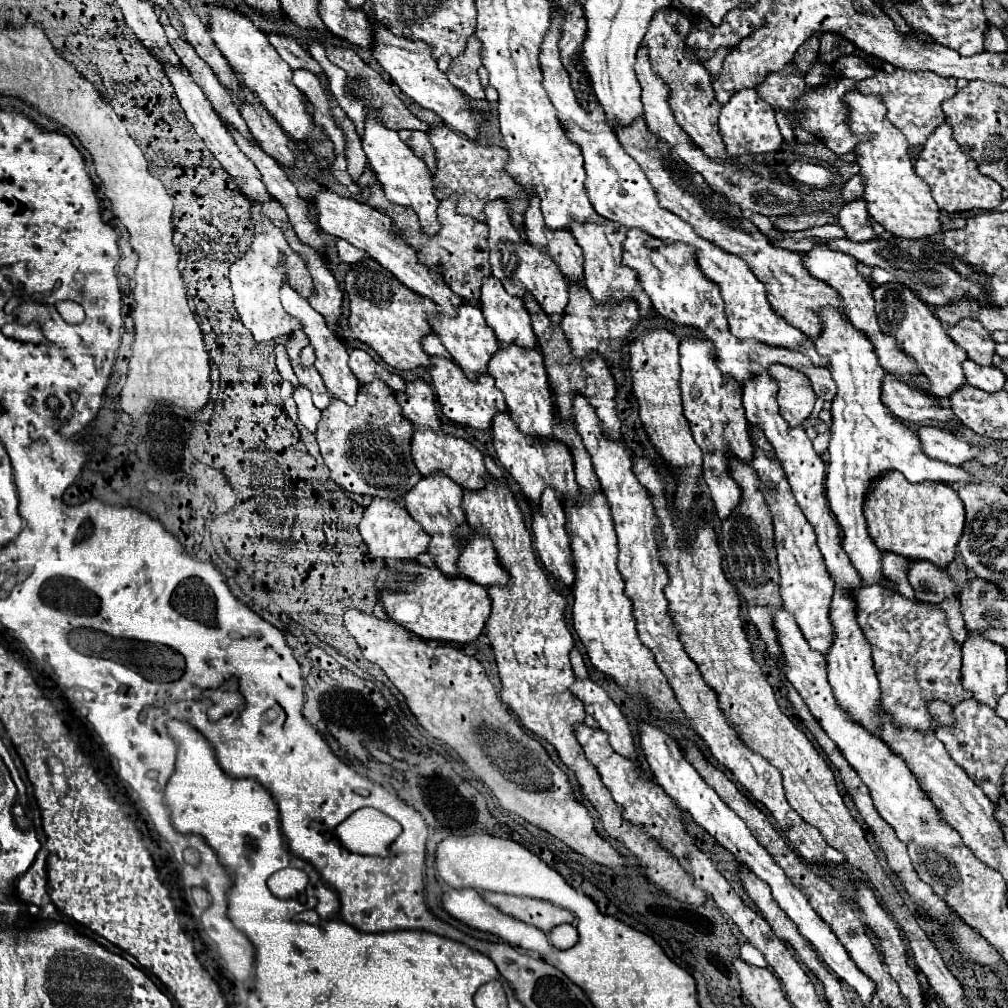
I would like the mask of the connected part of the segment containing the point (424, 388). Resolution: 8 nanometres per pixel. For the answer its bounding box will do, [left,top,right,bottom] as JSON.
[394,379,440,431]

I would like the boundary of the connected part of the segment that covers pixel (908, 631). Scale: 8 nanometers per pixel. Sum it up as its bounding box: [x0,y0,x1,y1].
[852,585,972,731]

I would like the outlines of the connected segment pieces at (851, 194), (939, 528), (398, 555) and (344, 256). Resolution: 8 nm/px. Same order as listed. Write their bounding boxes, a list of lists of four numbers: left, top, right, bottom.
[[842,175,864,201],[864,471,964,567],[358,497,430,561],[336,239,367,263]]

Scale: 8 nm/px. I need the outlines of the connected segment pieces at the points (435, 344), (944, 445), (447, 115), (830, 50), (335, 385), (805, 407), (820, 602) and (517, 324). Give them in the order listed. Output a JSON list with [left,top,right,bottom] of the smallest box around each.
[[422,333,450,357],[916,427,998,465],[362,1,482,139],[820,33,854,63],[280,281,358,405],[770,365,816,425],[752,451,834,655],[482,275,536,347]]

